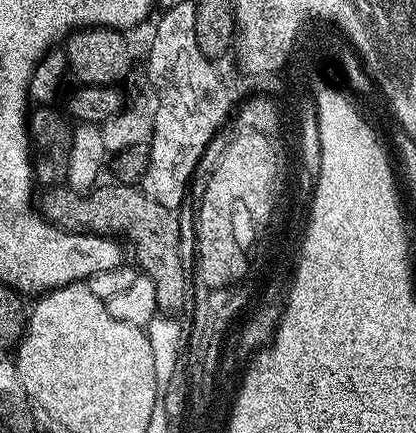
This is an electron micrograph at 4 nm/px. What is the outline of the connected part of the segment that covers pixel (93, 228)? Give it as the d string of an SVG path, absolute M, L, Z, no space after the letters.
M98 185L86 194L68 188L46 189L45 195L42 198L40 195L39 198L40 213L53 225L60 226L62 230L68 230L71 234L99 234L112 236L117 240L124 239L126 243L129 241L133 245L133 254L137 257L136 265L140 273L148 276L155 284L158 311L164 312L167 308L175 308L178 312L184 311L185 297L189 294L189 278L185 275L185 258L181 255L181 222L177 219L178 211L163 208L163 204L151 200L151 196L147 196L145 191L137 186L112 185Z

